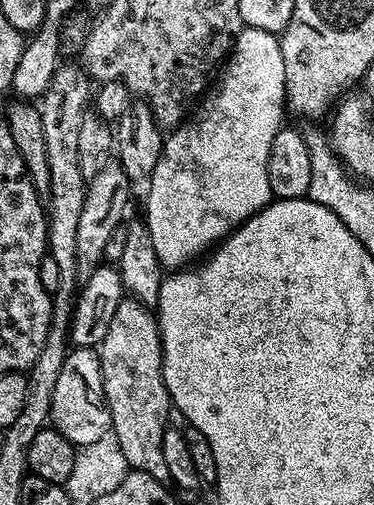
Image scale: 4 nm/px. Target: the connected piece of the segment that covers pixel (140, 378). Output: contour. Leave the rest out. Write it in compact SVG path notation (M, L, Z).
M125 296L124 301L118 303L118 311L114 311L114 320L106 330L106 339L102 339L98 352L106 391L106 403L110 407L112 420L110 433L116 438L120 453L126 459L129 470L145 473L163 483L170 482L170 470L166 467L165 457L162 456L162 435L170 425L168 421L170 402L162 375L162 339L155 312L140 301Z

